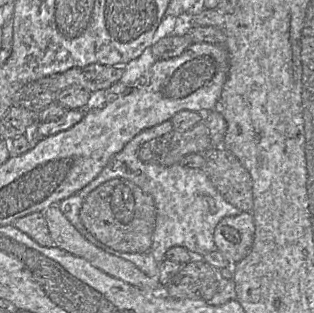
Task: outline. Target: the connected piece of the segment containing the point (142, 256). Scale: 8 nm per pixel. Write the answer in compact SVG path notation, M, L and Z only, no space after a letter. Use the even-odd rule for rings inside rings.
M171 120L147 128L130 140L124 148L115 154L102 171L86 186L57 204L71 224L92 244L105 252L121 257L133 263L150 278L158 276L159 264L166 259L166 251L173 246L186 248L194 257L202 258L216 249L214 230L219 221L227 216L235 216L241 211L227 202L214 187L204 168L191 168L181 164L164 166L157 160L143 162L138 157L142 144L174 130ZM115 178L123 178L139 186L152 196L156 207L156 223L152 235L152 244L148 252L128 253L117 251L95 238L83 225L79 211L87 195L99 185Z

